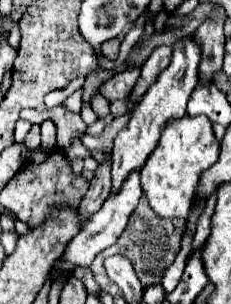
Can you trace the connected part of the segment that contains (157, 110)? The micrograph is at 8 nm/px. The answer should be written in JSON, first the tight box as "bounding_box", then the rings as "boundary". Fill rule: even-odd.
{"bounding_box":[112,39,200,195],"boundary":[[[180,39],[172,45],[172,61],[170,65],[160,73],[158,81],[144,93],[138,107],[134,107],[128,125],[116,135],[114,149],[112,149],[112,195],[120,191],[122,183],[128,179],[130,171],[140,169],[152,149],[158,145],[158,137],[162,133],[162,127],[168,119],[176,119],[186,115],[186,103],[190,99],[190,93],[196,87],[196,69],[200,63],[200,47],[196,41]]]}

